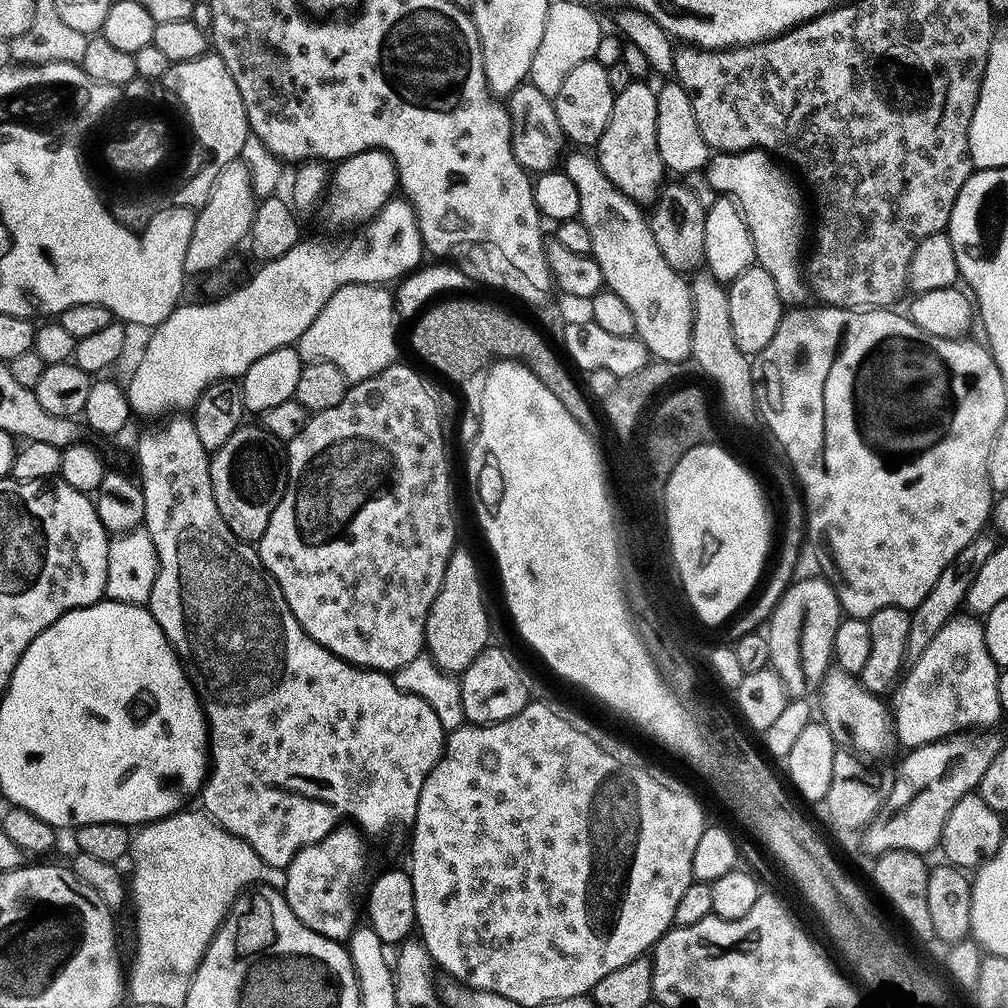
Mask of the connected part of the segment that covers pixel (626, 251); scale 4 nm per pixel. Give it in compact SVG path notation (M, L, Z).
M574 150L562 164L562 170L572 180L579 197L578 219L586 226L591 238L591 256L600 266L603 285L612 291L630 307L635 318L635 335L648 348L657 360L683 363L691 355L691 336L693 326L693 302L689 281L676 268L671 267L663 258L658 244L654 241L651 223L640 210L641 205L629 196L622 194L605 176L601 166L593 155L582 150Z

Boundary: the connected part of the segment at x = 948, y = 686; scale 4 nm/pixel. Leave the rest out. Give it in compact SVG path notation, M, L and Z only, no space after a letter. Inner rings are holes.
M958 614L952 617L946 625L934 636L928 648L909 667L906 677L897 687L896 708L893 709L893 727L896 729L897 741L908 750L934 741L949 739L964 728L972 726L986 728L994 725L1003 717L1004 711L998 697L998 682L1000 669L986 646L983 623L968 614Z

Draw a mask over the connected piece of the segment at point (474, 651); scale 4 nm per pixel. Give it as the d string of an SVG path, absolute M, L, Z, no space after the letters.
M464 546L457 547L446 566L446 574L442 578L438 598L434 598L434 606L430 606L430 614L426 620L424 643L427 655L431 656L432 661L442 671L453 674L463 674L482 654L482 650L489 647L488 608L484 605L484 588L480 585L480 568L476 565L475 558L464 549Z

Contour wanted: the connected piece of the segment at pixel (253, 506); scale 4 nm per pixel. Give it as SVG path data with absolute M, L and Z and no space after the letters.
M245 422L240 425L226 443L216 452L211 453L210 486L214 490L214 502L230 526L230 530L239 540L259 542L266 534L270 514L274 506L288 491L288 454L285 441L280 440L270 430L261 428L259 423Z

